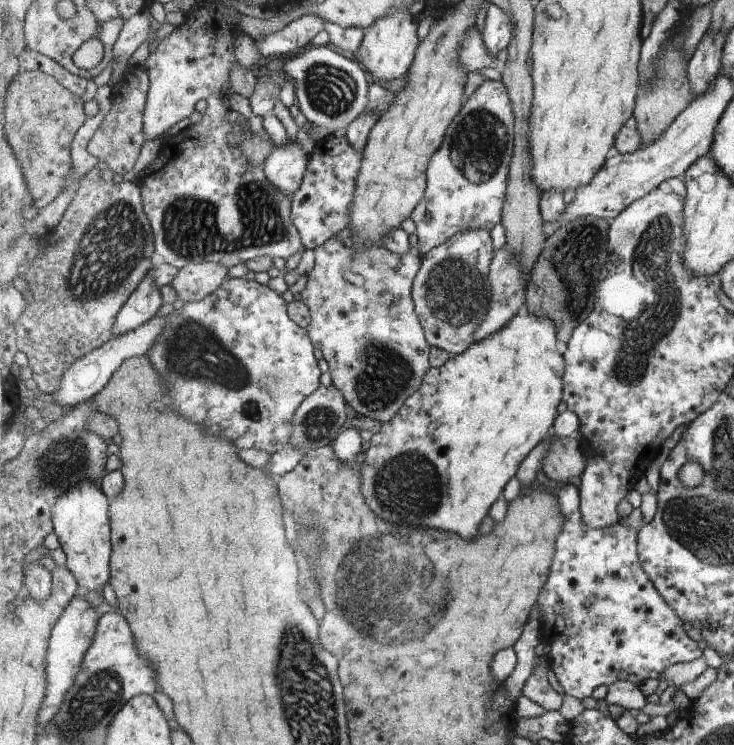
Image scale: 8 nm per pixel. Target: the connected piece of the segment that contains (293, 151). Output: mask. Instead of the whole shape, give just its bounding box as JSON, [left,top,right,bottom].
[264,138,310,197]

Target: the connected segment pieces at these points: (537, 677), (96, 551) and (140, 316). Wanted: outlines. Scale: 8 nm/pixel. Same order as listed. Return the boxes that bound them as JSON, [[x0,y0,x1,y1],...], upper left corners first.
[[522,657,563,711],[53,479,114,592],[113,272,163,337]]

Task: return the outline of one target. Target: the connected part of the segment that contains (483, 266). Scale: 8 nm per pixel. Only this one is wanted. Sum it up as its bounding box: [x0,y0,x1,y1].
[413,228,494,356]

